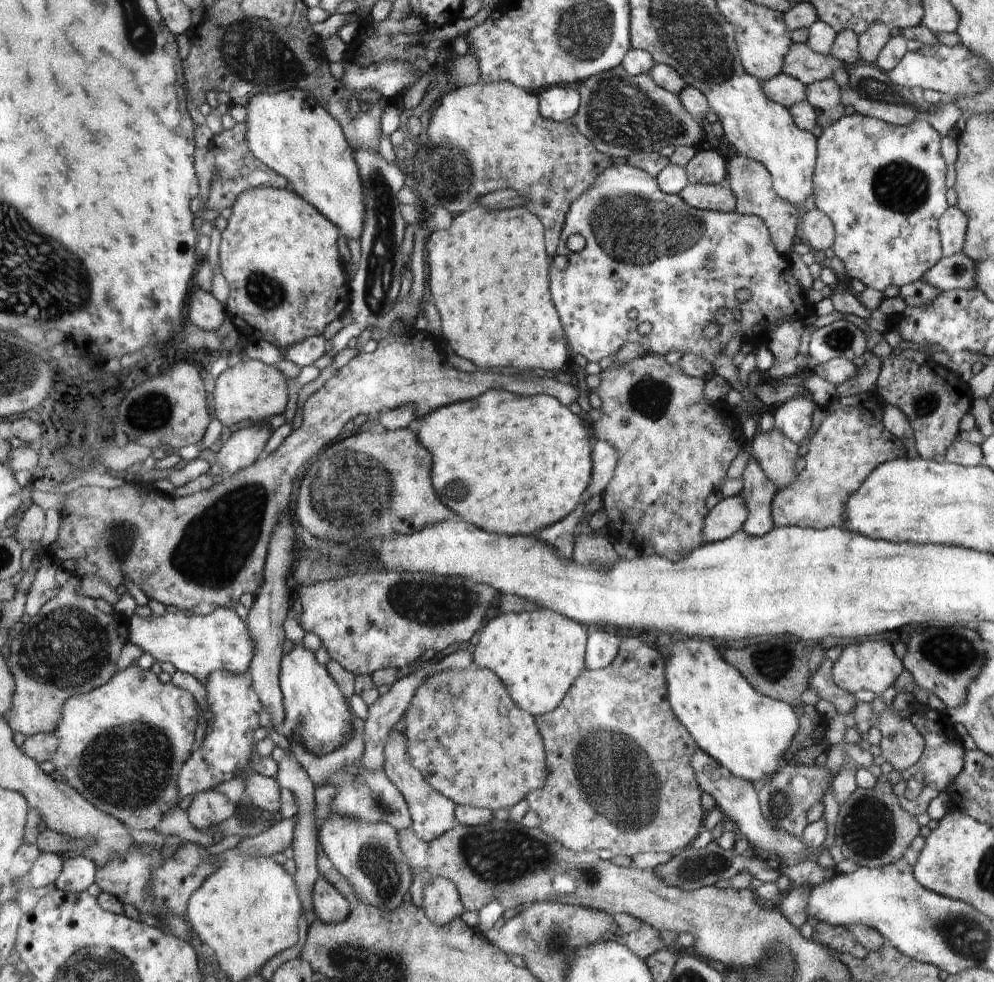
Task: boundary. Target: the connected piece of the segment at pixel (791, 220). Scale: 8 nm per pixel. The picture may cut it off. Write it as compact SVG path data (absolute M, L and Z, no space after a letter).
M738 154L730 162L728 161L725 184L736 197L735 211L741 215L756 215L761 218L768 227L776 250L782 255L789 256L796 230L798 230L802 210L798 210L795 204L783 201L783 198L778 196L767 168L757 160Z

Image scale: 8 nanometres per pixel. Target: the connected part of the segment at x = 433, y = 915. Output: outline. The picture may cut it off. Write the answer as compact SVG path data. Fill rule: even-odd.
M435 877L434 881L425 884L422 907L428 918L439 927L465 912L457 886L444 877Z

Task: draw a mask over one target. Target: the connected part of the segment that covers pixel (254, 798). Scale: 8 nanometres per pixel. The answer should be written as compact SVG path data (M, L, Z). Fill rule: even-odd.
M255 773L246 778L243 796L251 800L251 804L262 808L265 812L278 812L281 809L282 788L275 778Z

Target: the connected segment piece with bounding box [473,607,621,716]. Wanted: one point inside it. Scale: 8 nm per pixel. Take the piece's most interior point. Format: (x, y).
(539, 654)

